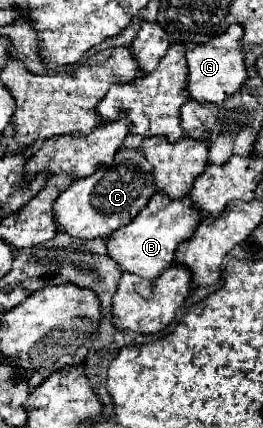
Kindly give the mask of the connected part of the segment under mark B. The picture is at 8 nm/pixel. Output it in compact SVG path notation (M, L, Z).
M156 192L148 206L128 224L110 234L108 238L108 254L120 264L124 272L134 272L142 278L156 278L162 270L170 268L174 262L174 250L180 242L194 236L200 214L188 206L188 196L182 200L172 200L164 192Z

